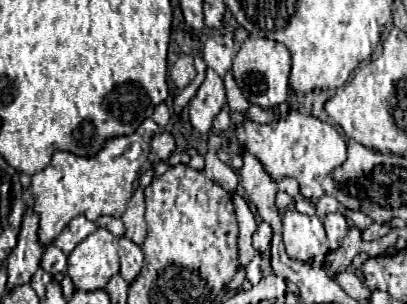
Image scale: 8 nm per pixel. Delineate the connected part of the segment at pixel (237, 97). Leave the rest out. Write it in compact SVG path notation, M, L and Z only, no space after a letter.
M228 71L228 73L226 73L226 77L224 77L224 85L226 85L228 107L230 107L232 111L244 113L244 111L250 107L250 103L244 99L242 91L238 89L238 85L236 85L236 81L234 81L234 77L232 77L232 71Z

